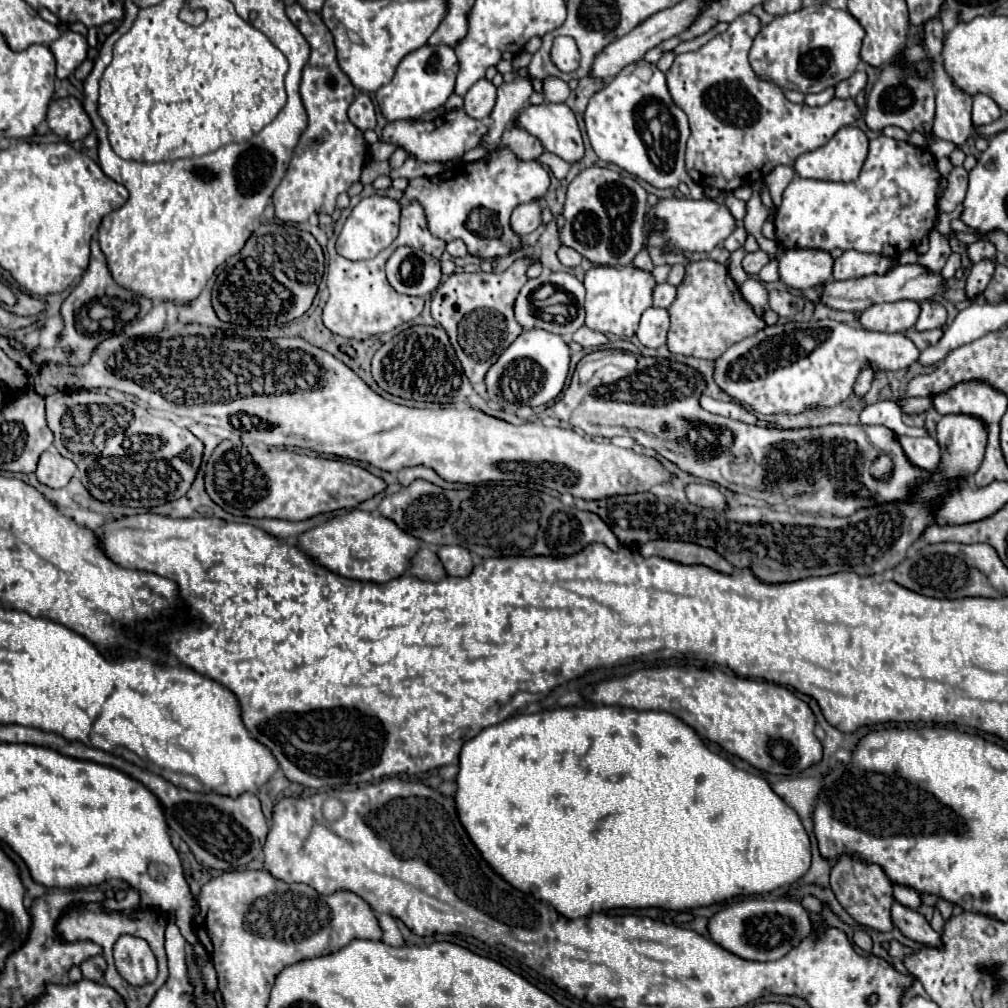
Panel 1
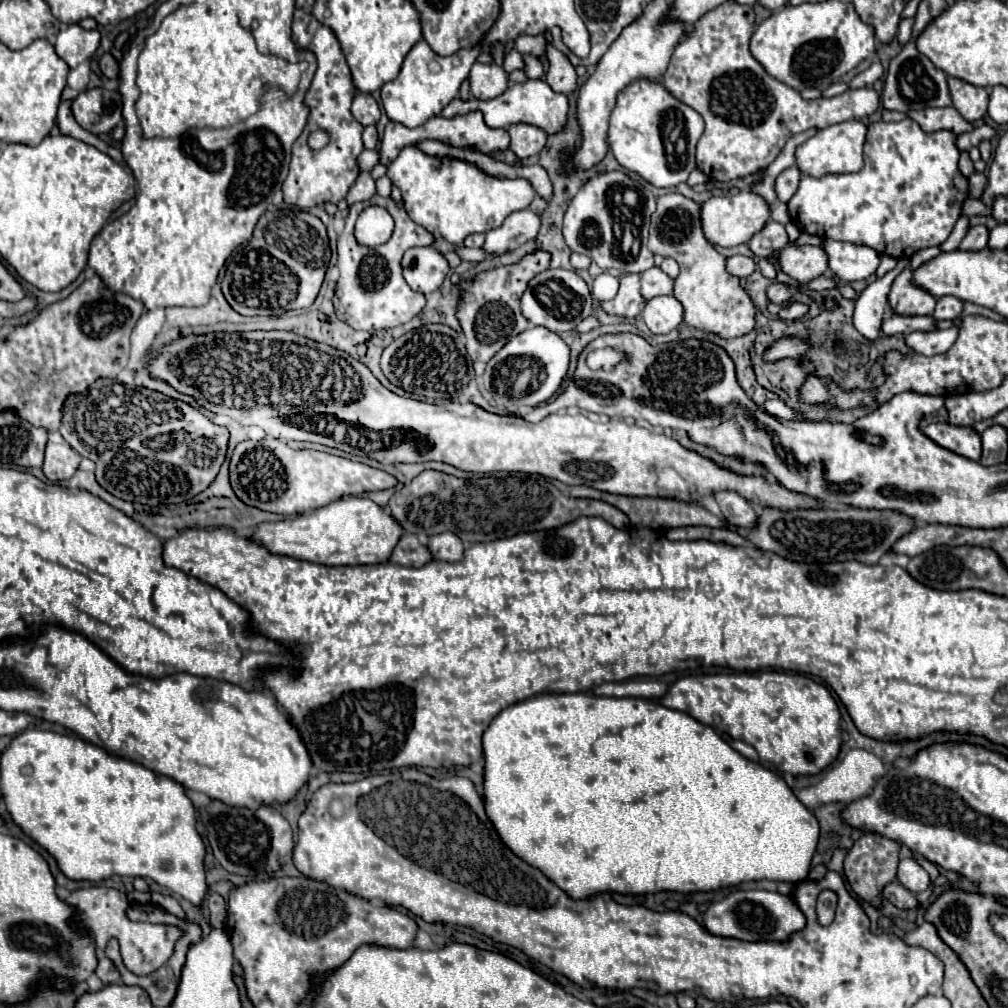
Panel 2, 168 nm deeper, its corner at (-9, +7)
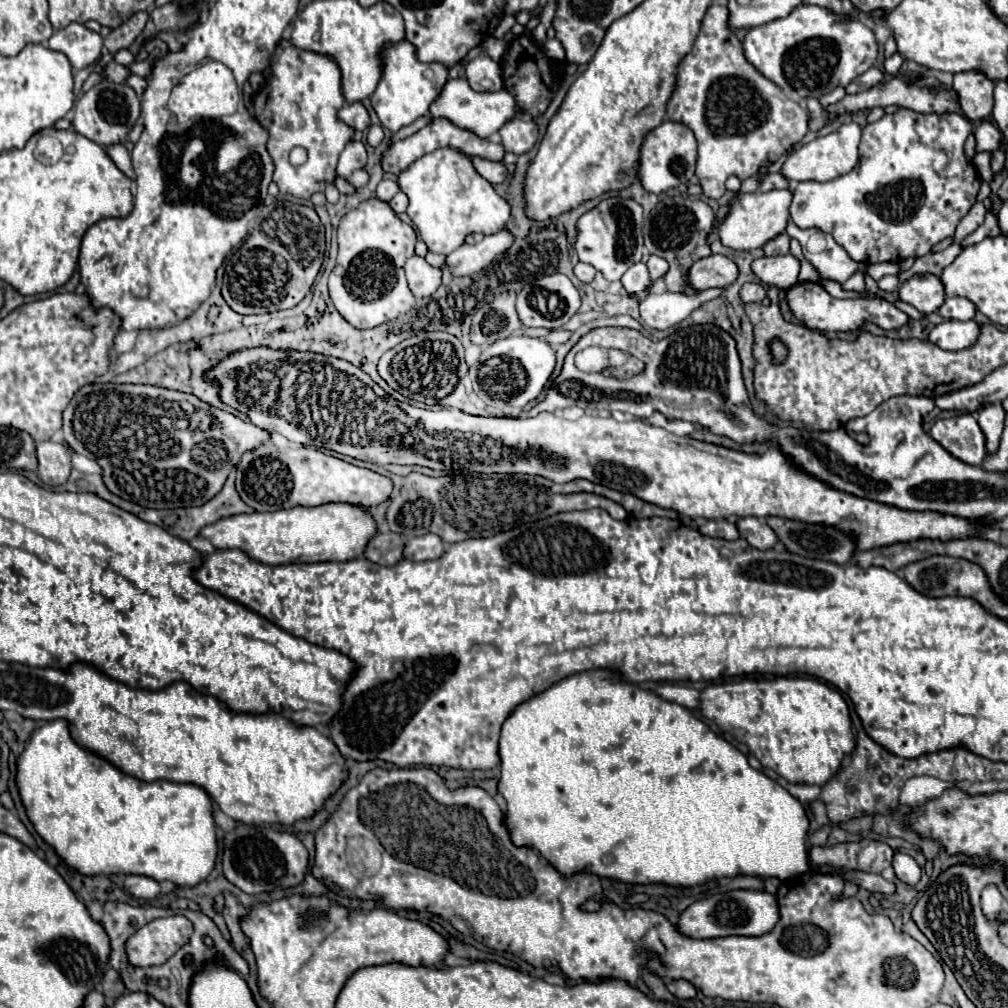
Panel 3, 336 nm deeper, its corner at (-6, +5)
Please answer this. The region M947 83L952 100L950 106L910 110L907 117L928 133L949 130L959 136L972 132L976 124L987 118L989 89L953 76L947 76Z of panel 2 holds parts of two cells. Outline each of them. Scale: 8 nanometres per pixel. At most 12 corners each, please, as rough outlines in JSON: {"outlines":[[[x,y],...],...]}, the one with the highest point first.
{"outlines":[[[947,76],[952,106],[964,120],[987,118],[989,89]],[[952,105],[910,110],[924,132],[949,130],[959,136],[976,125],[964,120]]]}

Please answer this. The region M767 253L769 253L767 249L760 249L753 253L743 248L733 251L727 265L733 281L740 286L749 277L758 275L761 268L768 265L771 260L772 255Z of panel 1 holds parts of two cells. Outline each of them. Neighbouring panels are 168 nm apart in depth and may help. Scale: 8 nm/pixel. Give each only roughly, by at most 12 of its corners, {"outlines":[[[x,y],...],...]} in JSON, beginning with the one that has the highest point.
{"outlines":[[[743,248],[731,253],[727,265],[733,281],[738,286],[750,277],[745,273]],[[767,249],[747,251],[742,260],[745,273],[758,275],[772,255]]]}

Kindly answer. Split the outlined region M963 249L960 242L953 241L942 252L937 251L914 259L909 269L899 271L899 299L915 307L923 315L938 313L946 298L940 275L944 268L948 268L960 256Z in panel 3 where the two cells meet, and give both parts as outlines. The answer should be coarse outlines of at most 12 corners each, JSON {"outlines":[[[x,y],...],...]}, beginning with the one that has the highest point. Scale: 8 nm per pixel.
{"outlines":[[[953,241],[942,252],[914,259],[899,271],[903,283],[916,275],[940,276],[964,246]],[[940,276],[901,283],[899,299],[921,314],[938,313],[946,294]]]}

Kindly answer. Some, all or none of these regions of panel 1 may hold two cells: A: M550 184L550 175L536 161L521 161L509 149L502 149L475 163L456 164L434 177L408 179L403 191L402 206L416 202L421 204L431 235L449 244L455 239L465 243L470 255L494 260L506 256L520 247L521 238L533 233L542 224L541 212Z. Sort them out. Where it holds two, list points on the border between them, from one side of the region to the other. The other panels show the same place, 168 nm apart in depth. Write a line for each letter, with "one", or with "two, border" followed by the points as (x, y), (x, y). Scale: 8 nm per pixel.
A: two, border (542, 203), (536, 200), (521, 203), (510, 214), (509, 226), (520, 238)

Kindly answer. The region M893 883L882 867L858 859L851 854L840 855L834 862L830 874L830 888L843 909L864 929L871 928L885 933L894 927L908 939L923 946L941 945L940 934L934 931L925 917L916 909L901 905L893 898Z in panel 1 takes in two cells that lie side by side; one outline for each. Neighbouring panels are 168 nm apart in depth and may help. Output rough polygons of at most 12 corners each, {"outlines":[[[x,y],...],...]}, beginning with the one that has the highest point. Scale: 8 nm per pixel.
{"outlines":[[[840,855],[830,888],[864,929],[894,928],[882,867]],[[893,900],[894,927],[923,946],[941,945],[925,917]]]}

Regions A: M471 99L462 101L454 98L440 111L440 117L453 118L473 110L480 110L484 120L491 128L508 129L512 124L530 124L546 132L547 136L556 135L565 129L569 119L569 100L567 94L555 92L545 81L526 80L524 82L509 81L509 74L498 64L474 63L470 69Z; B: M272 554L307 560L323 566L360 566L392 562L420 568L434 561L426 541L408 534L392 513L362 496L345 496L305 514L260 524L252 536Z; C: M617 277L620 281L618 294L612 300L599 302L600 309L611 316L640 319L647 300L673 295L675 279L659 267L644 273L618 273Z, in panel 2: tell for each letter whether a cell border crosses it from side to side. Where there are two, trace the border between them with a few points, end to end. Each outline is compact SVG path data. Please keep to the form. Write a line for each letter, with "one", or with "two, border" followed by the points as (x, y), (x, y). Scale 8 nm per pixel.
A: two, border (510, 82), (505, 90), (496, 97), (486, 100), (472, 98)
B: two, border (404, 532), (391, 552), (389, 560)
C: two, border (642, 273), (640, 291), (647, 299)

